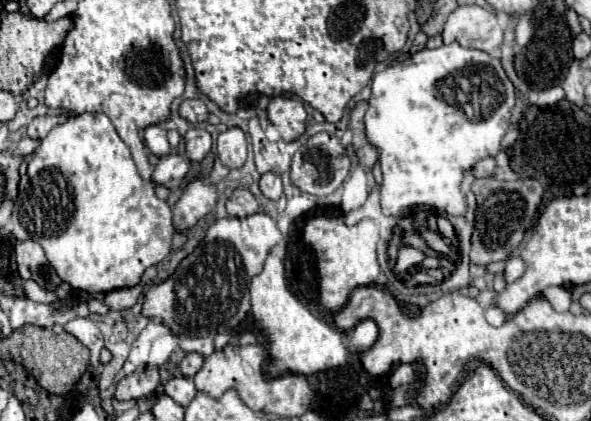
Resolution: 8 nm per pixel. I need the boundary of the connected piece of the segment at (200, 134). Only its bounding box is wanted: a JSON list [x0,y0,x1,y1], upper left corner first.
[184,128,212,162]

